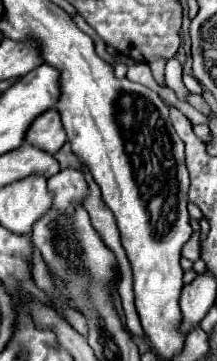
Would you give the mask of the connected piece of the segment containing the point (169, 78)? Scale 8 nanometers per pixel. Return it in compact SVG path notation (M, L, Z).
M172 57L168 63L166 63L166 85L176 93L176 97L180 101L186 101L188 97L188 89L184 87L184 81L182 81L182 65Z

